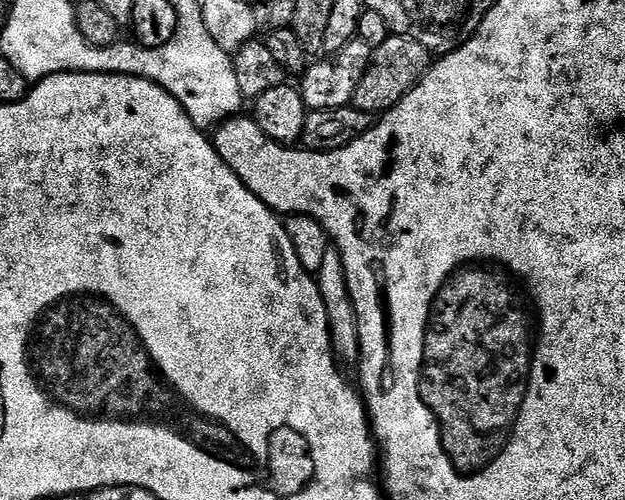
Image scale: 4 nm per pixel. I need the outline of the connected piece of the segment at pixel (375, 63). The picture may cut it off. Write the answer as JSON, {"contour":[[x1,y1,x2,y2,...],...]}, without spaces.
{"contour":[[392,34,386,44,373,49,372,63,366,70,366,76,362,76,362,84,358,84,358,92,354,92,352,105,373,116,383,115,397,106,424,79,424,75,432,69,433,61,433,51,418,44,418,40,410,36]]}

